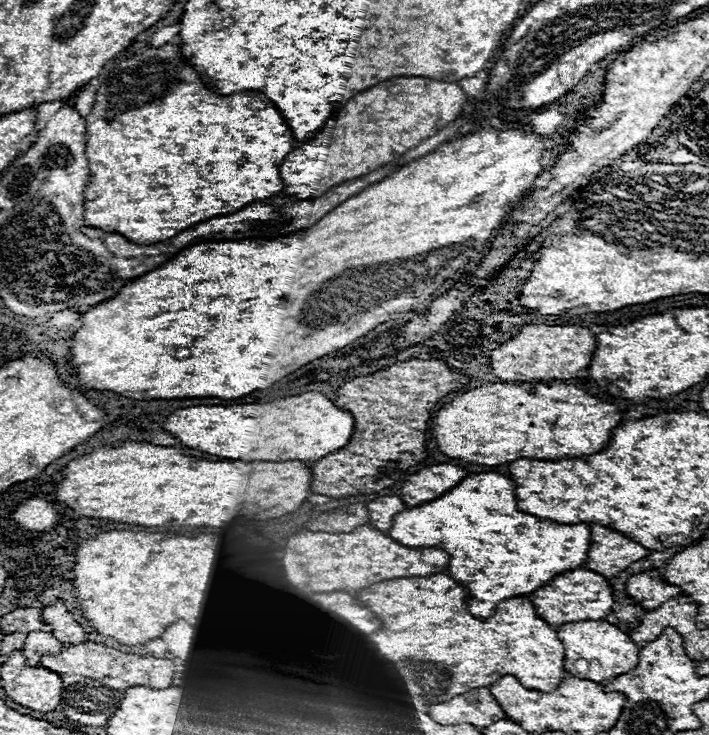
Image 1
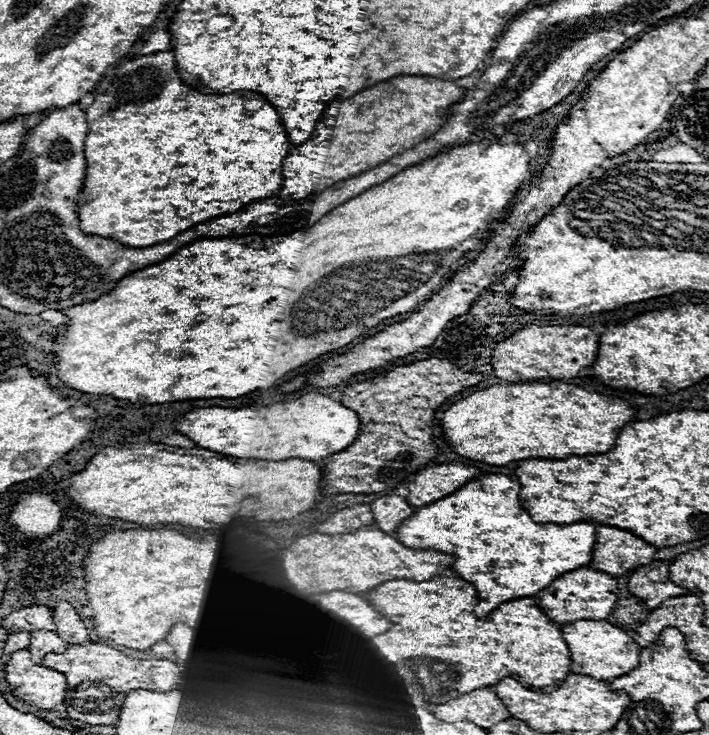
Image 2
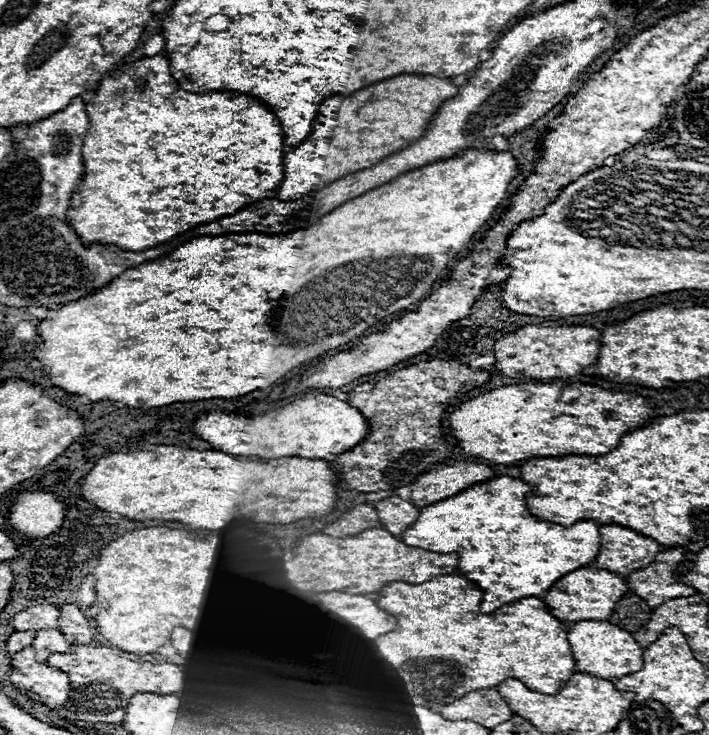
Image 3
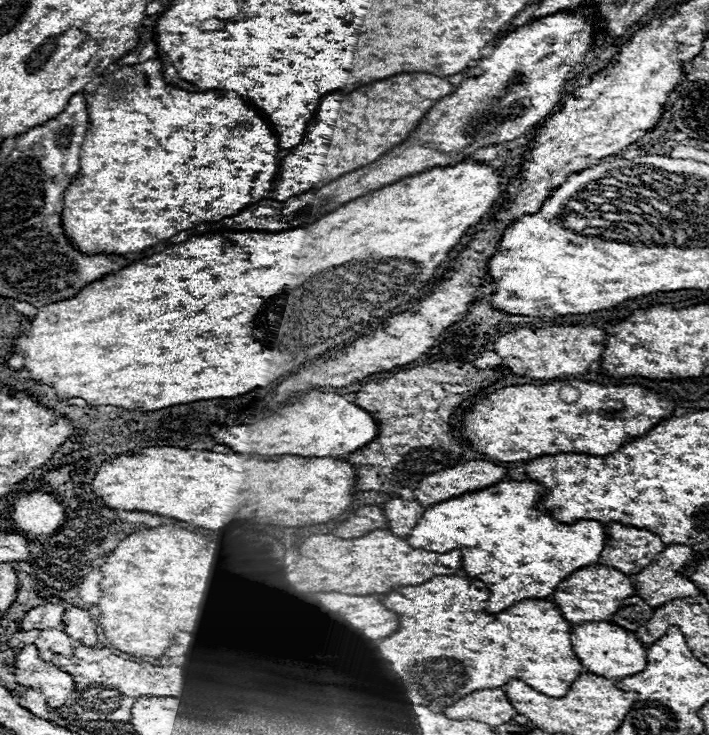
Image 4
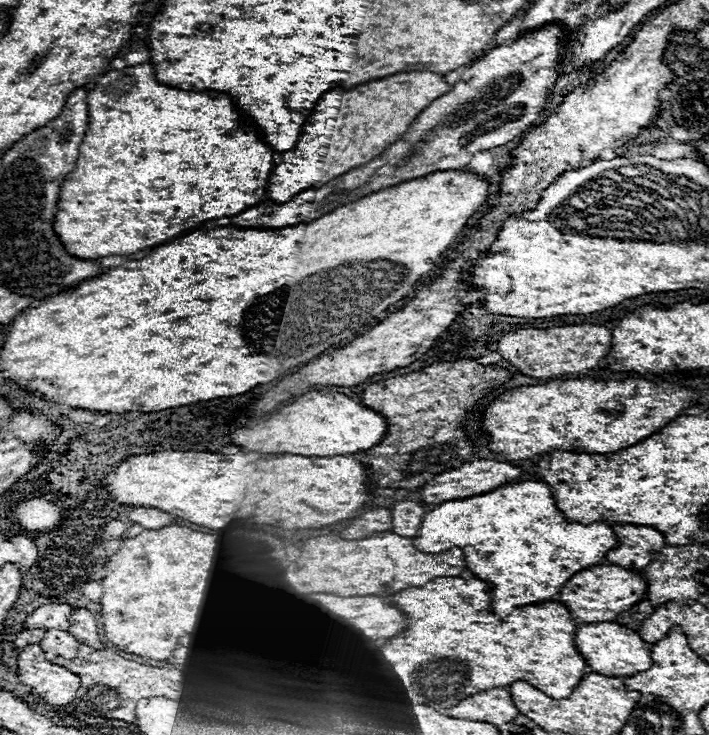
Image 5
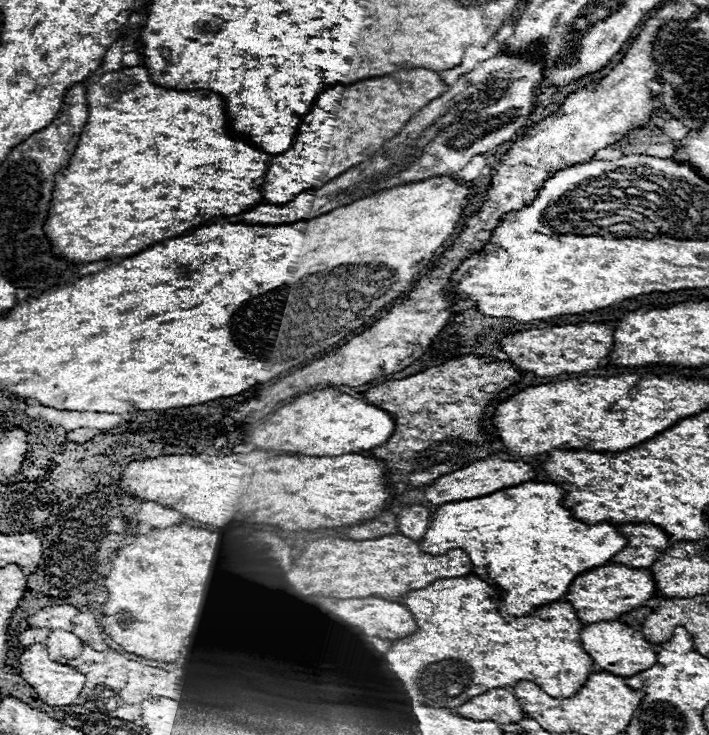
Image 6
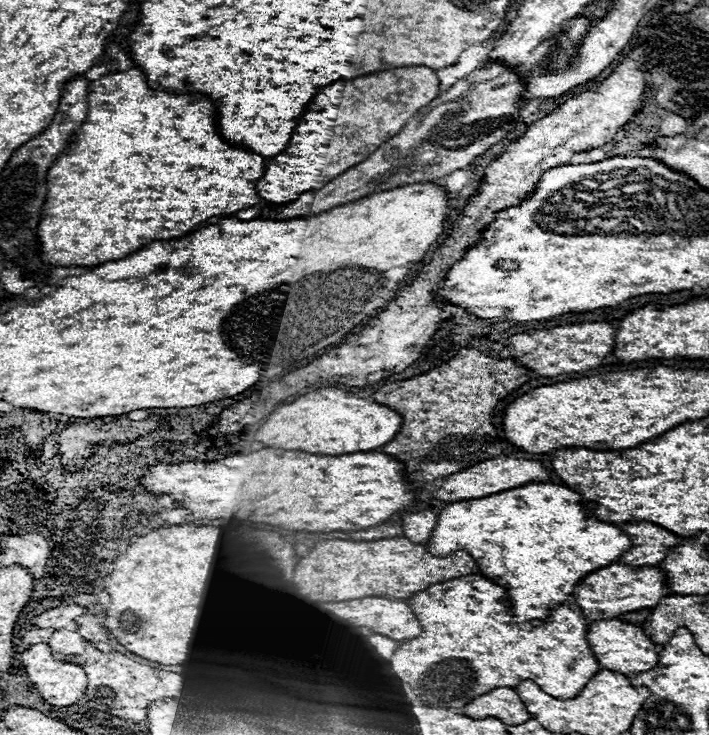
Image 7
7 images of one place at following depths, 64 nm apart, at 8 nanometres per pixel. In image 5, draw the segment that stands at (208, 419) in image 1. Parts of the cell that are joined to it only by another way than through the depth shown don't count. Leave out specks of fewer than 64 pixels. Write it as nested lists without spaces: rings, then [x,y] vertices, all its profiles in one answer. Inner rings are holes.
[[[308,392],[302,394],[294,404],[280,408],[276,414],[272,414],[266,422],[254,426],[254,428],[242,428],[232,434],[232,442],[236,446],[242,446],[246,450],[256,450],[262,454],[300,454],[300,456],[344,456],[344,454],[356,454],[360,450],[368,450],[382,442],[384,434],[388,430],[386,418],[382,414],[374,412],[372,408],[354,402],[346,394],[338,392]]]

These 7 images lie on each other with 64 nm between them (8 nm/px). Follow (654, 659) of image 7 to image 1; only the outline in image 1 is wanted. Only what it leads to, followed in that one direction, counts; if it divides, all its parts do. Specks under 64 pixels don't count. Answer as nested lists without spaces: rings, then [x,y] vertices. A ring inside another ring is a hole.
[[[582,620],[562,624],[558,628],[558,636],[566,648],[566,670],[572,676],[606,682],[622,672],[630,672],[630,668],[636,668],[640,646],[634,644],[628,634],[604,620]]]

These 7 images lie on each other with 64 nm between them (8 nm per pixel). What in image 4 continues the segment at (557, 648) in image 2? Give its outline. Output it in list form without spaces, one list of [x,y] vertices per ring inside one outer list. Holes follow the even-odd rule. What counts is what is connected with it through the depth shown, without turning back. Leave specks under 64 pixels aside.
[[[438,576],[420,586],[394,588],[382,596],[382,604],[398,614],[400,628],[392,636],[380,640],[378,652],[402,680],[412,704],[424,704],[434,712],[442,712],[470,692],[500,688],[510,680],[522,680],[546,696],[562,698],[570,684],[586,672],[572,650],[572,624],[562,616],[556,604],[550,600],[524,600],[502,614],[488,614],[484,610],[488,594],[490,590],[474,578]]]

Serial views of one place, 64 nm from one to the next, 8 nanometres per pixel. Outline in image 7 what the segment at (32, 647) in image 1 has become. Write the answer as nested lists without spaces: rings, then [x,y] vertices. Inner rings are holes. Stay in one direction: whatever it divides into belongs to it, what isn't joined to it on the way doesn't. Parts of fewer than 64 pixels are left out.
[[[56,630],[50,638],[50,648],[54,658],[64,660],[68,654],[80,654],[86,648],[86,638],[82,638],[78,632],[70,632],[70,630]]]

